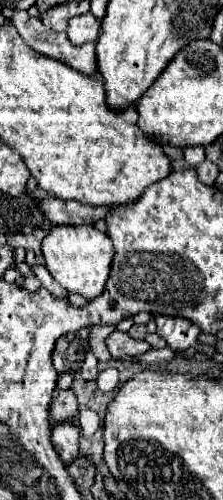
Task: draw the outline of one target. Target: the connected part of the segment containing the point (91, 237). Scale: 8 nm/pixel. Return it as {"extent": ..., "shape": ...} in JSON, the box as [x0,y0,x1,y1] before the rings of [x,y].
{"extent":[41,226,113,300],"shape":[[[53,226],[41,246],[45,268],[67,292],[81,294],[87,300],[103,292],[113,260],[113,244],[107,234],[95,230],[93,226]]]}

